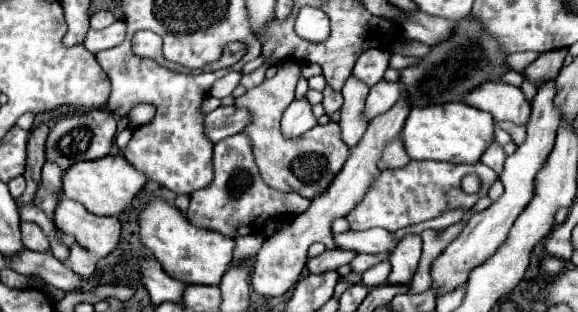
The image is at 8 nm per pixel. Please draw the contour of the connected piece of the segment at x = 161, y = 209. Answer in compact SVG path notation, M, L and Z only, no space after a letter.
M154 199L146 205L146 209L138 215L140 225L140 241L154 253L154 257L162 263L166 273L182 283L196 285L218 285L226 267L232 261L234 241L214 233L210 229L200 229L192 225L182 211L170 205L164 199Z

